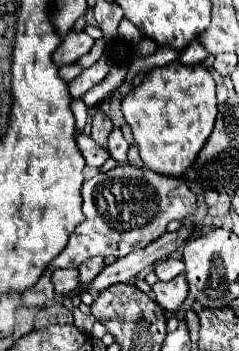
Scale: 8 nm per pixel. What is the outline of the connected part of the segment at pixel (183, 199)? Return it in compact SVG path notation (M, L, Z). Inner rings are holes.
M130 164L116 166L114 170L100 172L98 176L86 180L84 186L82 186L82 198L84 198L86 220L82 224L78 224L78 228L74 228L66 248L48 264L48 270L38 280L38 284L34 284L34 288L30 288L30 292L22 292L22 296L20 296L22 306L46 306L52 300L52 296L54 296L54 288L52 288L52 282L50 282L52 270L56 270L56 268L78 268L86 258L92 258L92 256L122 258L122 256L130 254L132 250L144 248L146 244L158 240L166 232L168 222L186 220L196 208L196 196L190 192L184 178L170 180L170 176L154 176L154 172L146 172L146 168L136 168L136 166L130 166Z

